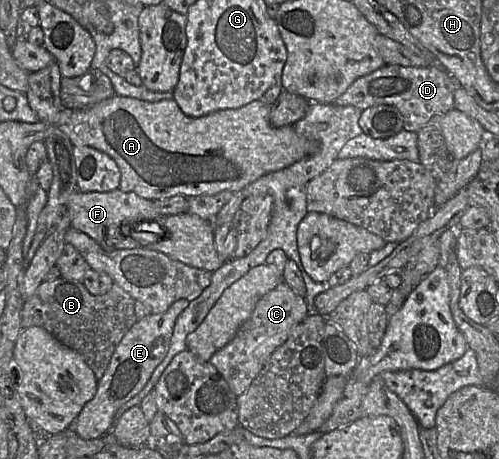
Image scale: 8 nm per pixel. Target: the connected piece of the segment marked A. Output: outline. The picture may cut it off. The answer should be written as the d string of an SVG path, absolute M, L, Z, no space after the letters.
M116 94L109 99L84 109L63 108L63 110L57 114L57 128L68 136L73 145L90 146L109 155L117 163L120 169L121 178L119 189L123 192L133 192L136 195L151 201L170 198L177 195L194 197L199 195L213 195L221 191L231 191L232 193L235 193L241 191L260 177L289 167L318 151L318 143L316 141L309 141L304 136L298 135L294 130L293 125L275 127L270 121L270 105L271 104L265 104L260 101L253 101L239 108L218 110L208 115L194 118L185 115L173 98L163 99L157 102L147 102Z

